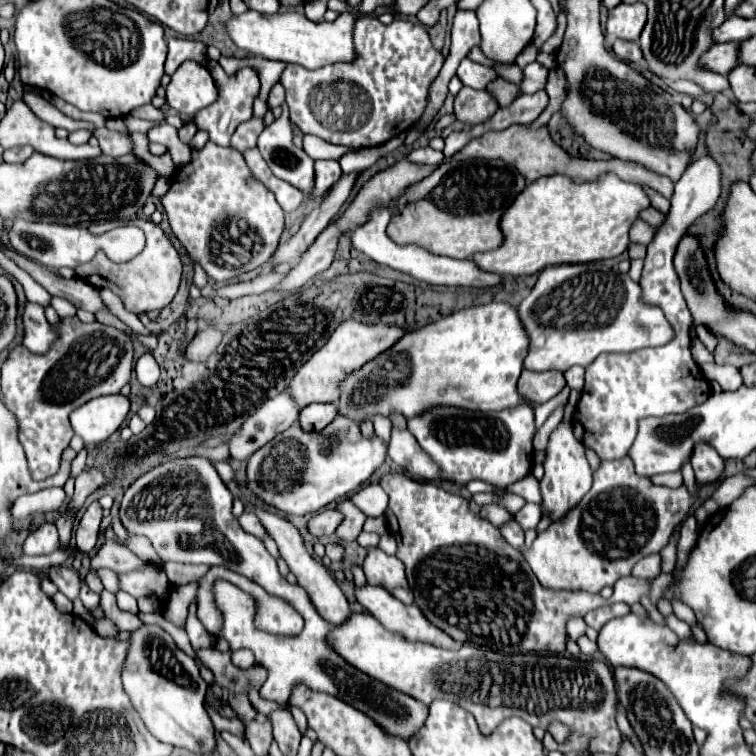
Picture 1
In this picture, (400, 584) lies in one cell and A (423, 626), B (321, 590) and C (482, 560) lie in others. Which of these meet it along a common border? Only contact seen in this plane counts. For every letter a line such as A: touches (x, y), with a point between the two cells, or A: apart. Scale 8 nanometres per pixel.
A: touches (390, 594)
B: apart
C: touches (406, 576)

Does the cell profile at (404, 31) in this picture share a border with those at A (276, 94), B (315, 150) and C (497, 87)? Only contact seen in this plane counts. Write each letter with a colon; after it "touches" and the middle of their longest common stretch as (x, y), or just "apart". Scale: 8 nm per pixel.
A: touches (284, 89)
B: touches (329, 142)
C: apart

